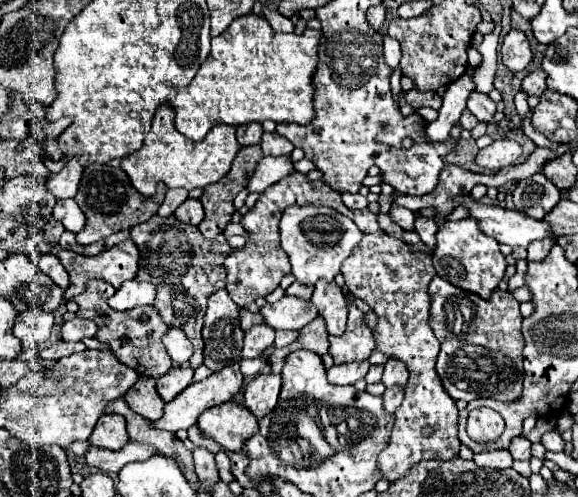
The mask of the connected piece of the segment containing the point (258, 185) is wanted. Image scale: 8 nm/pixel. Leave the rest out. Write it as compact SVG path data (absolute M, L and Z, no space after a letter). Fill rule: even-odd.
M264 157L258 163L258 167L256 167L256 171L248 183L248 191L250 193L254 193L254 191L262 193L266 187L278 183L280 179L284 179L292 171L294 171L294 165L292 165L290 157Z

